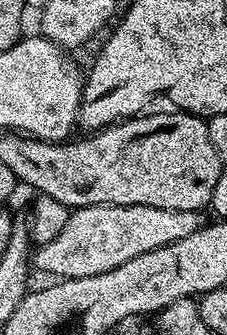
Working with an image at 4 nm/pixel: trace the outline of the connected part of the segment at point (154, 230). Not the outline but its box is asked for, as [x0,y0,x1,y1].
[31,205,202,279]

